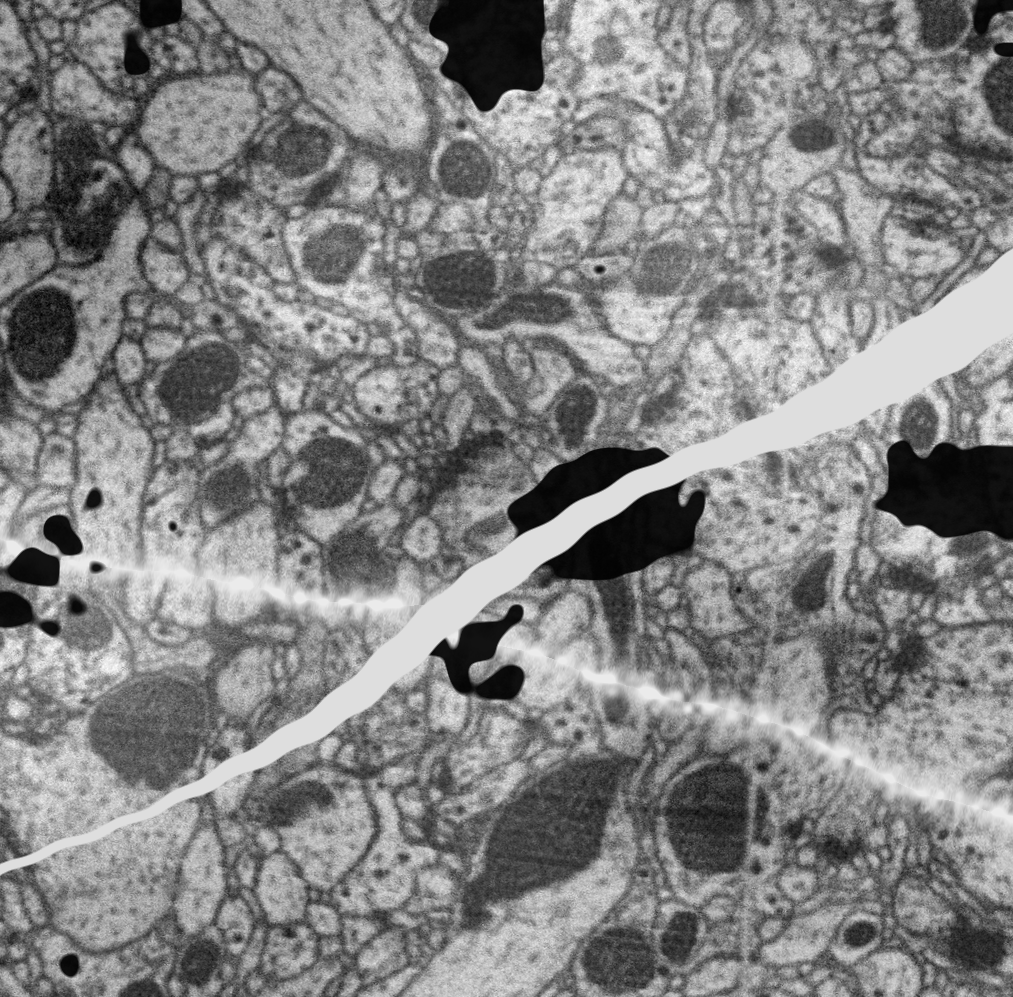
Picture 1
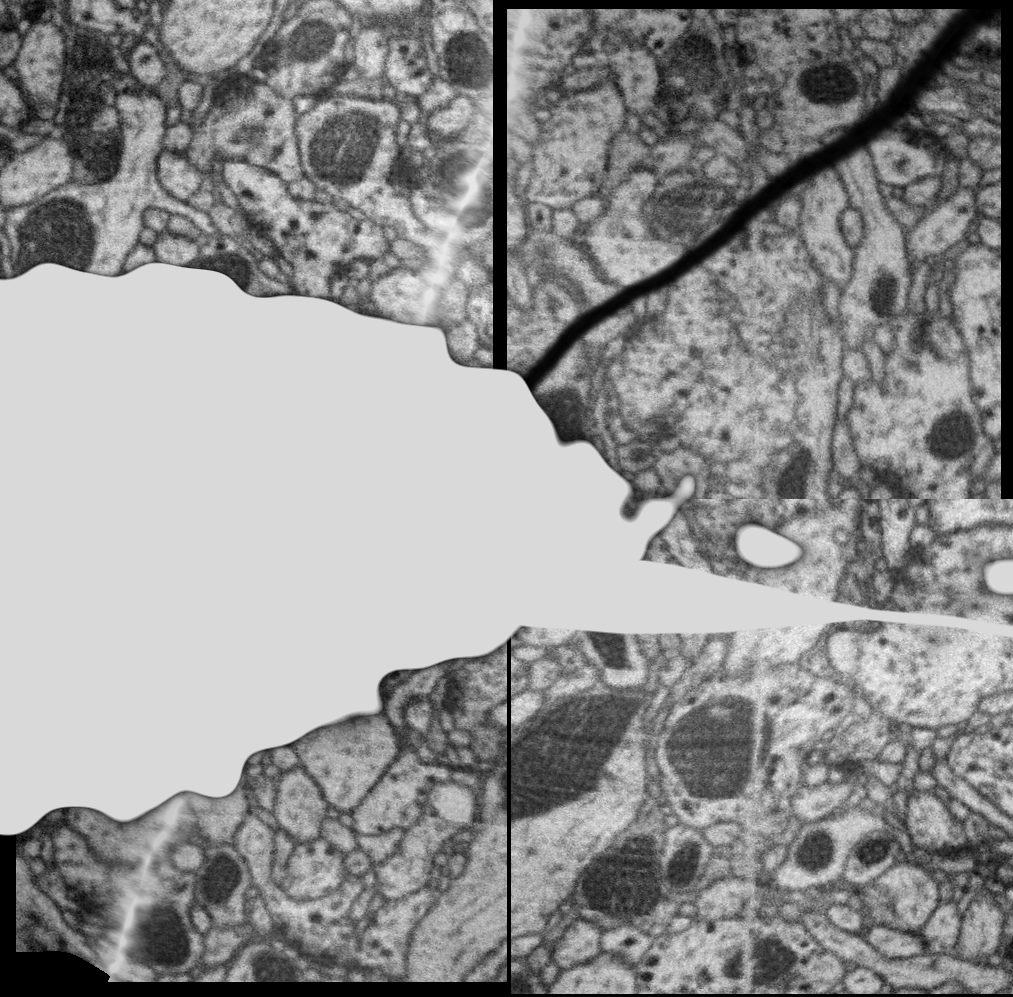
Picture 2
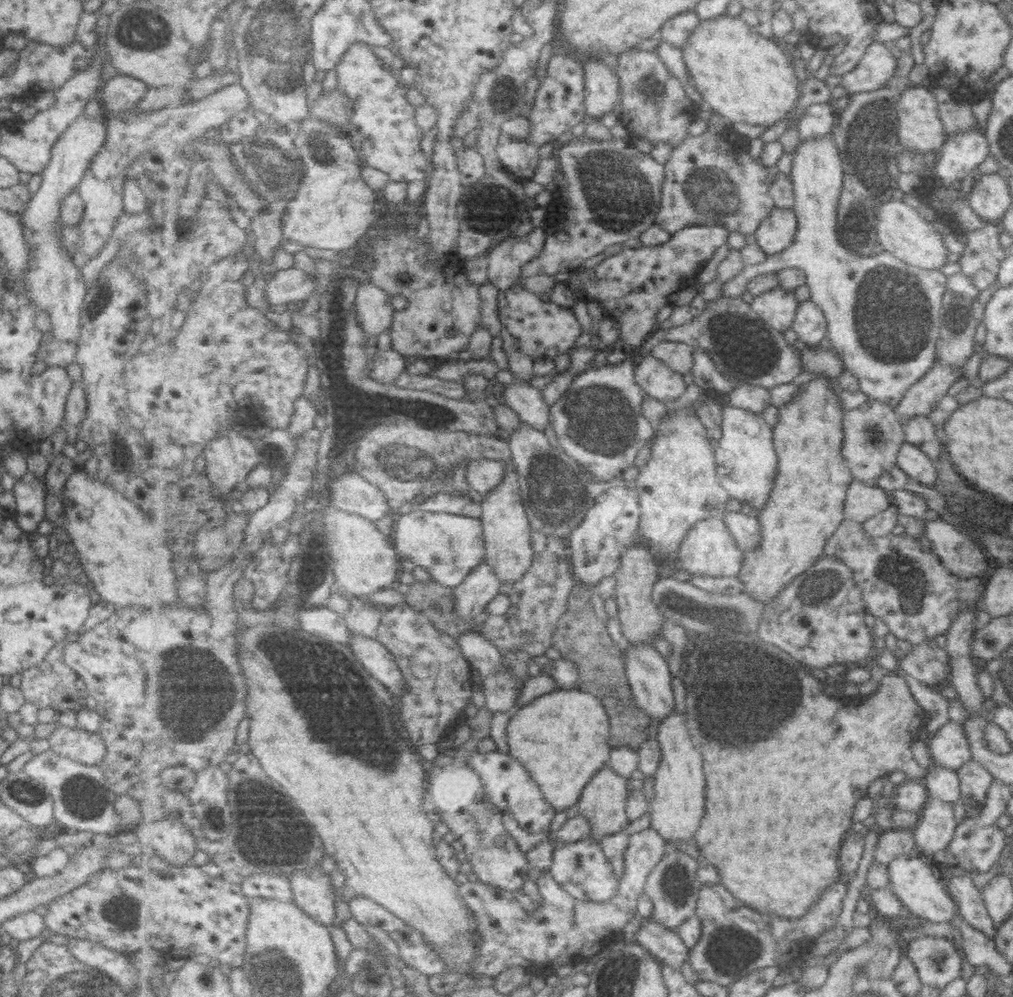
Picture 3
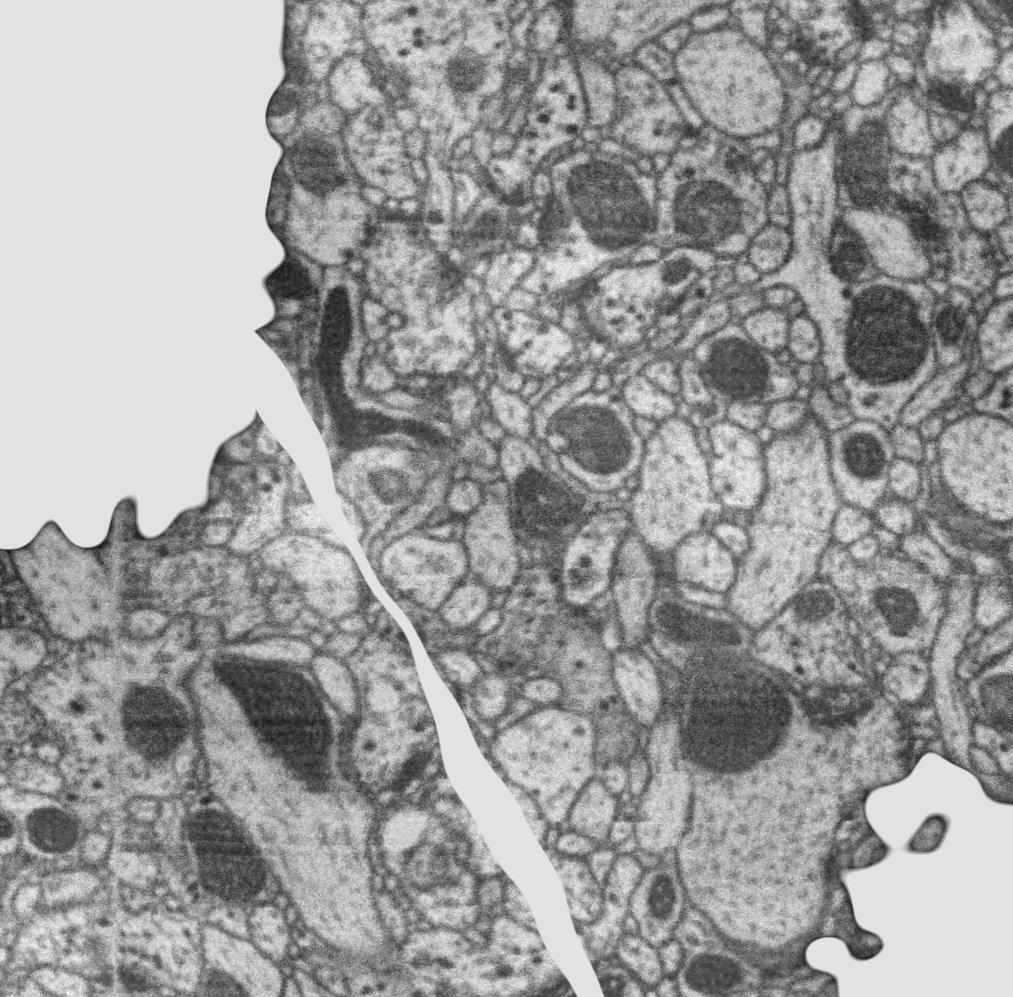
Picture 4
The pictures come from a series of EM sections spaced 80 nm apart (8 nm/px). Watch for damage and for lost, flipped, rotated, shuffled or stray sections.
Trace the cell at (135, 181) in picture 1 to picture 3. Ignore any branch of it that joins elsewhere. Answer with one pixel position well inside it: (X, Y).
(818, 121)

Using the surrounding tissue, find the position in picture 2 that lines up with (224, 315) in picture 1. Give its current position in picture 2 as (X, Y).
(238, 220)

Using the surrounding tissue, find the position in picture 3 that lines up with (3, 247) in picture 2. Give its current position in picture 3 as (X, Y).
(943, 318)

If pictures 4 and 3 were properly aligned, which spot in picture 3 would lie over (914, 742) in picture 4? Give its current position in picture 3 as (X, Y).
(926, 721)

